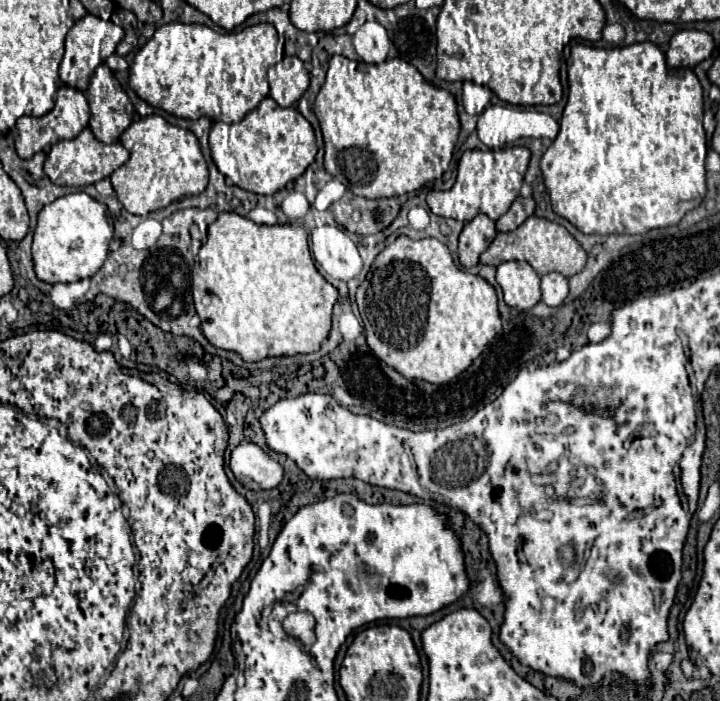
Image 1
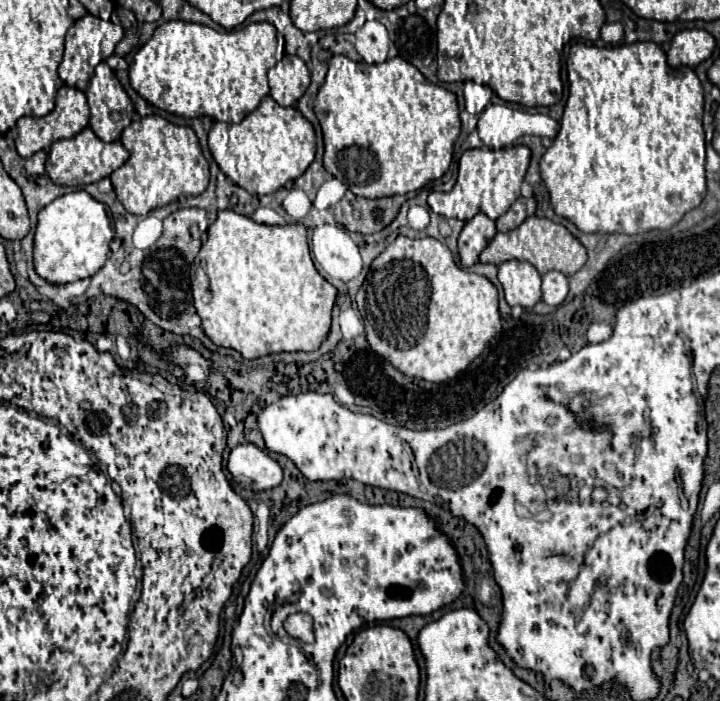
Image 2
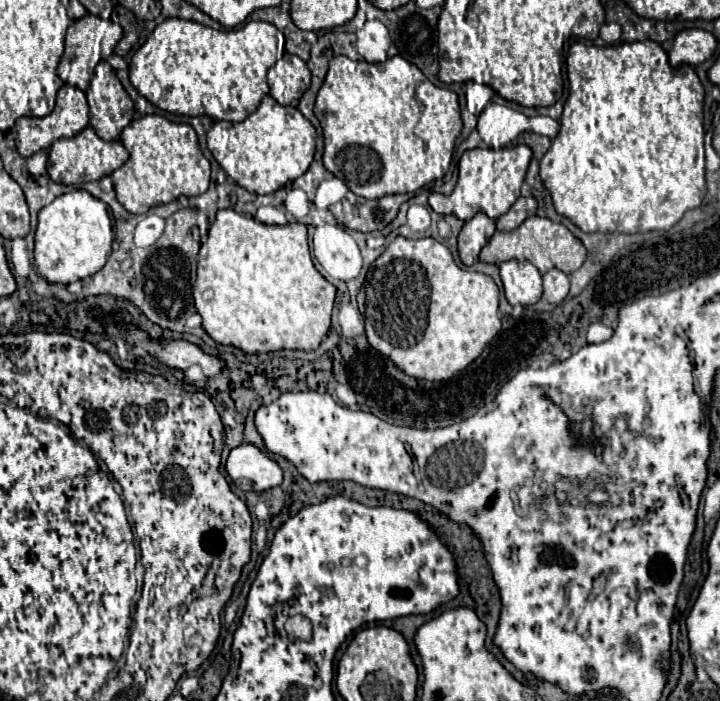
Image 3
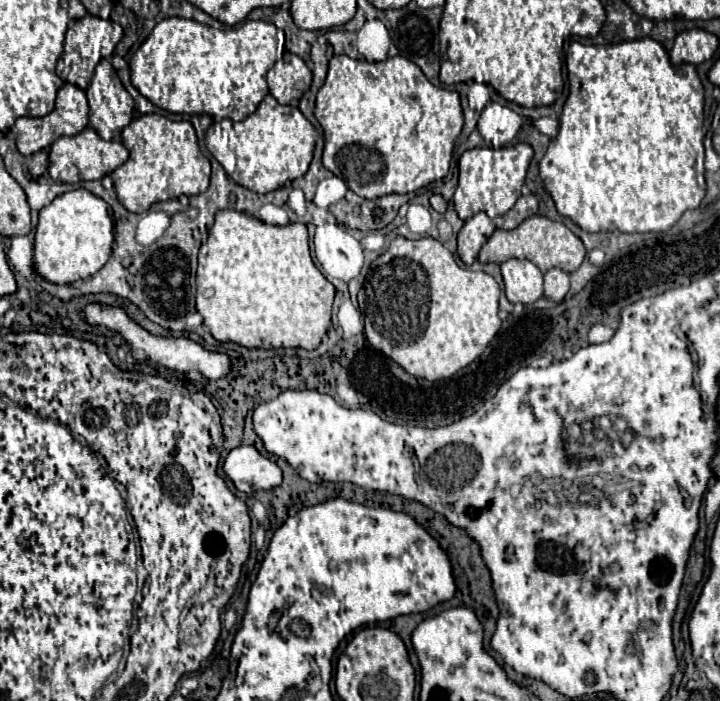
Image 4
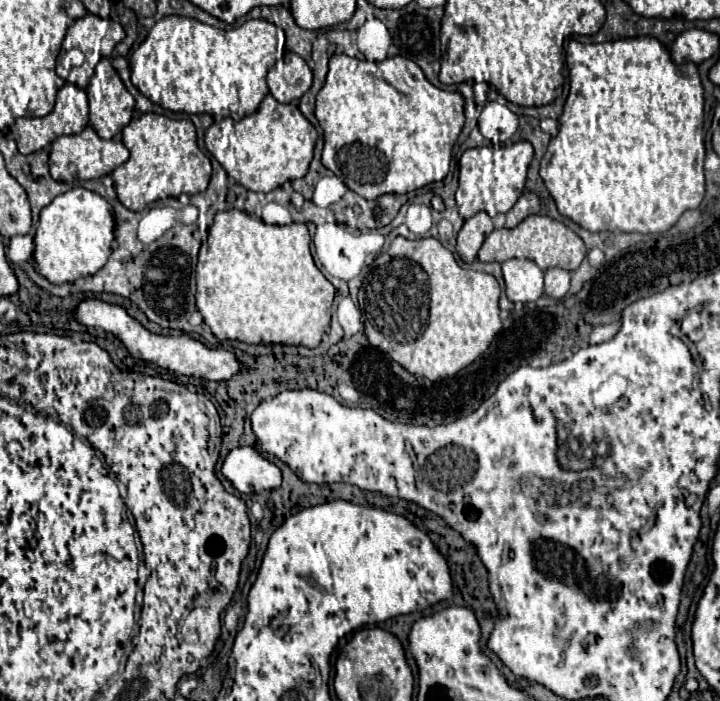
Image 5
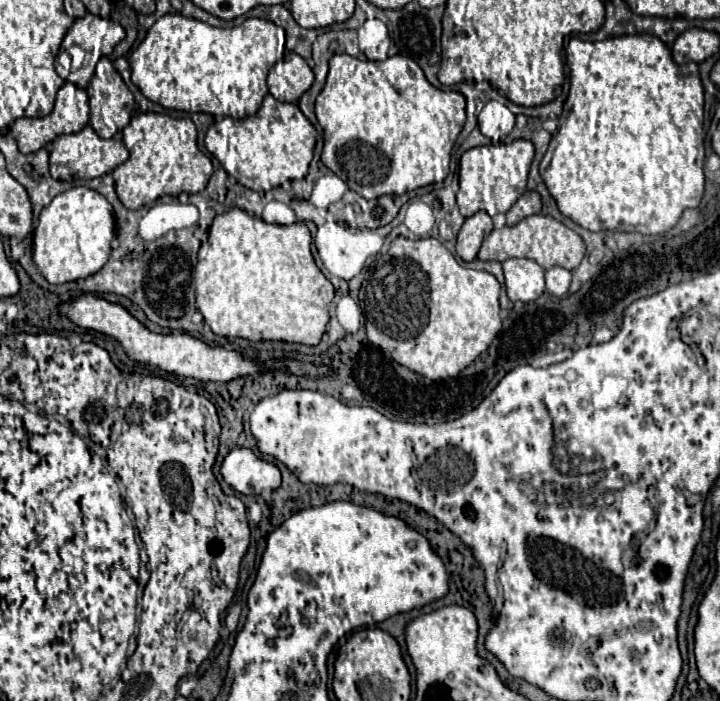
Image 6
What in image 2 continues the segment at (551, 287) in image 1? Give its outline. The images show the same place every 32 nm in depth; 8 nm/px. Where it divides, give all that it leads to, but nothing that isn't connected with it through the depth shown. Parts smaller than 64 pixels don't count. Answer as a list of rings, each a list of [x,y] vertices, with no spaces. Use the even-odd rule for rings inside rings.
[[[562,272],[542,276],[542,300],[550,306],[560,306],[568,296],[568,278]]]

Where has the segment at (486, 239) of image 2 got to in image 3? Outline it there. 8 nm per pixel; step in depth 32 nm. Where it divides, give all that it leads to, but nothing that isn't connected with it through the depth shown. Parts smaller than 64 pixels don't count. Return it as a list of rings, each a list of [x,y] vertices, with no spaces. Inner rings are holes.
[[[476,214],[474,218],[466,220],[460,236],[458,236],[458,254],[464,266],[472,266],[478,260],[480,250],[488,244],[488,240],[496,232],[496,222],[490,220],[486,214]]]

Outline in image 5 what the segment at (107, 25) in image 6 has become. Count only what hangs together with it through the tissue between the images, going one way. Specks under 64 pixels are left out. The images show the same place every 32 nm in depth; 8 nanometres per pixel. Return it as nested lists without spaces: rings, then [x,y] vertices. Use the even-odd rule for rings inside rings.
[[[86,14],[84,18],[78,18],[66,32],[66,38],[64,38],[64,44],[62,44],[64,50],[61,49],[56,63],[56,73],[66,82],[72,82],[72,84],[76,84],[80,88],[86,88],[92,74],[94,74],[94,66],[102,58],[112,56],[114,46],[122,38],[124,38],[124,30],[122,30],[122,26],[118,22],[104,20],[104,18],[94,16],[94,14]]]

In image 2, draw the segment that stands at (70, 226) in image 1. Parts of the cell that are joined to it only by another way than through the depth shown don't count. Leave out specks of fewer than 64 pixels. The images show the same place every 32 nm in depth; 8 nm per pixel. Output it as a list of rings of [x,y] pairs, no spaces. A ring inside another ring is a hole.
[[[84,190],[64,194],[38,212],[38,226],[34,232],[36,274],[50,284],[68,284],[90,278],[104,266],[112,236],[114,228],[106,204],[94,200]]]

